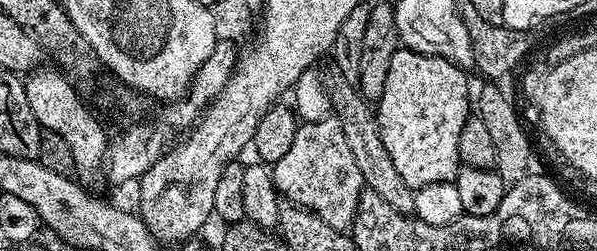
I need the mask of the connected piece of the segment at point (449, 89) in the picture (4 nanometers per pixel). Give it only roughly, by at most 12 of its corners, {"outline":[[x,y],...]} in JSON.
{"outline":[[401,48],[375,103],[413,191],[455,182],[468,78]]}

